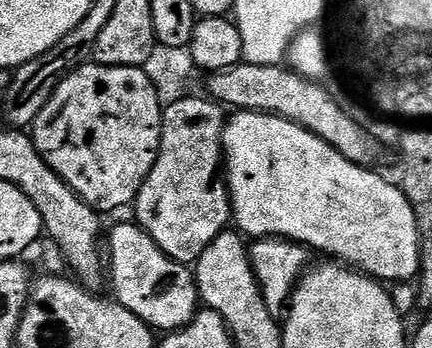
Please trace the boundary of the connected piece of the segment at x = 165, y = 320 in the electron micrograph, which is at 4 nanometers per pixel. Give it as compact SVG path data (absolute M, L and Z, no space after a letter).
M130 223L131 225L115 225L111 229L111 238L106 238L105 253L109 258L109 289L113 292L114 300L120 305L124 305L129 311L133 311L133 315L137 315L146 325L150 325L152 330L174 331L182 329L183 326L190 323L200 308L199 289L195 285L195 274L186 265L182 265L179 261L169 259L161 251L161 247L157 247L157 243L153 243L153 239L149 239L149 235L138 223Z

